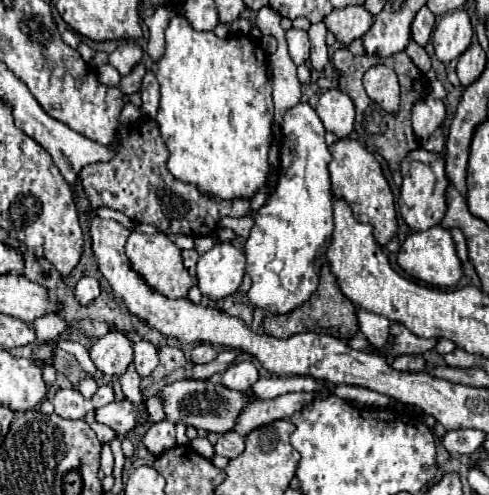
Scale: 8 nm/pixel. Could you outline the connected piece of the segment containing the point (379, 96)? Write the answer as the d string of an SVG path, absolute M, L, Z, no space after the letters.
M385 64L369 68L363 76L363 86L367 96L377 102L385 112L397 114L399 108L399 82L397 74Z

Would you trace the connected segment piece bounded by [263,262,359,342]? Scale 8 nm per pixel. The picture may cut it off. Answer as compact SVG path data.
M325 262L323 268L321 268L319 288L315 290L315 294L303 306L299 306L297 310L289 312L289 314L281 314L281 316L267 314L265 320L263 320L263 326L265 326L265 332L269 336L275 336L275 338L289 338L289 336L301 334L301 332L317 332L317 334L329 334L333 338L339 338L339 340L347 342L359 332L357 310L347 298L343 298L339 286L337 286L337 280L331 272L329 262Z

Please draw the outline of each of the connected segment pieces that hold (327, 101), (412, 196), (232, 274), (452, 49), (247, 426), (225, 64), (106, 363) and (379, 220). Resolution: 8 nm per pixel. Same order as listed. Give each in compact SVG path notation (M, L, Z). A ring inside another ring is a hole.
M337 88L327 90L319 98L315 110L317 110L317 116L321 118L325 130L333 132L337 138L347 138L351 134L355 106L345 92L341 92Z
M417 148L403 160L401 174L403 174L403 184L399 196L399 212L405 224L415 232L429 230L431 226L439 224L445 214L445 188L449 184L445 176L443 158L439 154L431 154L423 148Z
M217 242L197 262L197 286L211 300L231 296L243 282L245 254L231 242Z
M455 10L445 14L433 32L433 50L437 60L449 64L453 58L459 58L471 44L473 26L469 14Z
M297 392L283 394L273 400L251 400L235 418L233 430L241 436L247 436L251 430L265 426L275 420L287 420L293 412L301 410L311 398L327 396L329 392Z
M181 14L173 16L165 30L165 54L157 60L161 104L155 116L161 136L171 152L167 168L181 182L197 184L201 192L223 200L251 198L267 180L267 152L271 144L273 100L267 72L267 54L259 40L247 36L217 38L213 32L197 32Z
M109 332L91 346L91 360L105 376L121 376L133 362L133 344L119 332Z
M337 140L331 144L331 192L335 198L345 200L351 206L353 216L359 222L367 222L373 226L375 240L383 246L387 244L397 232L397 216L391 188L381 172L379 162L365 146L355 140Z

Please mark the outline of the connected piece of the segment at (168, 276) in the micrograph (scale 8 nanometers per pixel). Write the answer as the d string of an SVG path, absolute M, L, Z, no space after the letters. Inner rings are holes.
M133 232L125 244L125 252L129 256L133 270L137 270L153 290L161 292L167 298L185 298L187 296L189 288L193 286L193 278L183 268L181 250L169 240L167 234L163 234L163 232L157 232L157 234Z

